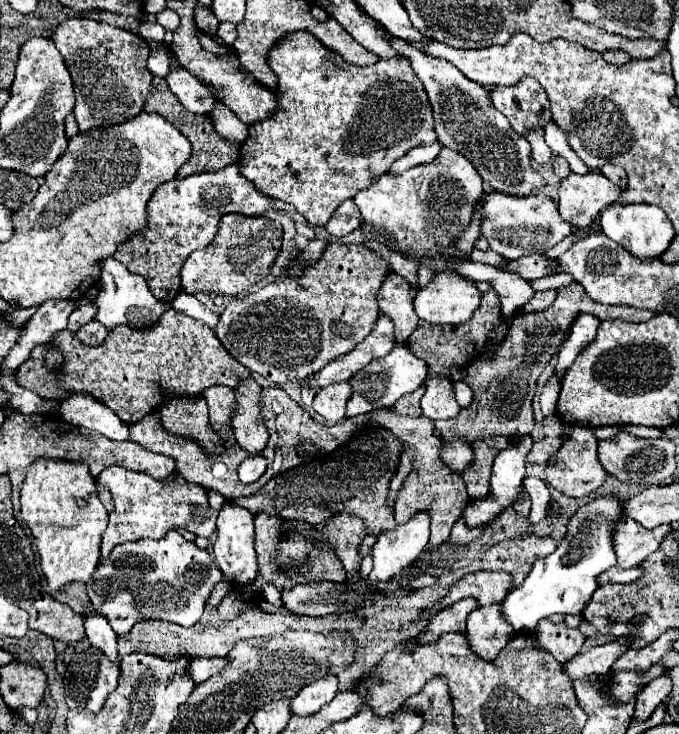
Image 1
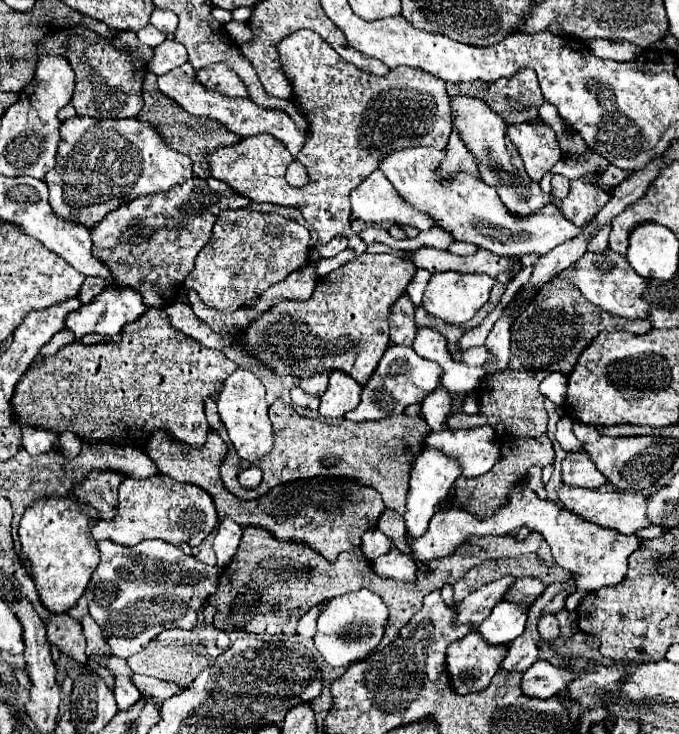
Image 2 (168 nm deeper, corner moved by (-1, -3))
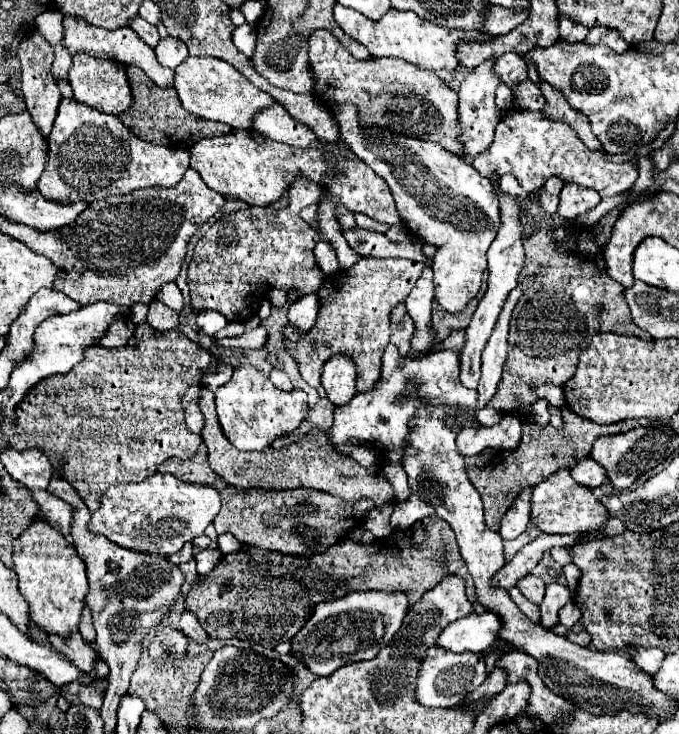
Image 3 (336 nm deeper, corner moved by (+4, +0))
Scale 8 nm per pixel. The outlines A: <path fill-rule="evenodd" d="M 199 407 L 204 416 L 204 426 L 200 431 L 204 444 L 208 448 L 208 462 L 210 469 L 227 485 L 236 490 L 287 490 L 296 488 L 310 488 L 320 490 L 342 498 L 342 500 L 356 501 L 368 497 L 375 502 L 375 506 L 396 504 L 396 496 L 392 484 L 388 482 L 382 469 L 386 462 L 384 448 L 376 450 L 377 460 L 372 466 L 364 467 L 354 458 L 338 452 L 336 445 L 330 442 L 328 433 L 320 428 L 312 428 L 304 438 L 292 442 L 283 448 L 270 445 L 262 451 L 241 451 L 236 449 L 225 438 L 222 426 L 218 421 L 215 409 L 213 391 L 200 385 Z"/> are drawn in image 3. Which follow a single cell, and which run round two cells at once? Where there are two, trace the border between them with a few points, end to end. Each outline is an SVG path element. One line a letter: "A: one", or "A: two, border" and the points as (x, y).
A: one

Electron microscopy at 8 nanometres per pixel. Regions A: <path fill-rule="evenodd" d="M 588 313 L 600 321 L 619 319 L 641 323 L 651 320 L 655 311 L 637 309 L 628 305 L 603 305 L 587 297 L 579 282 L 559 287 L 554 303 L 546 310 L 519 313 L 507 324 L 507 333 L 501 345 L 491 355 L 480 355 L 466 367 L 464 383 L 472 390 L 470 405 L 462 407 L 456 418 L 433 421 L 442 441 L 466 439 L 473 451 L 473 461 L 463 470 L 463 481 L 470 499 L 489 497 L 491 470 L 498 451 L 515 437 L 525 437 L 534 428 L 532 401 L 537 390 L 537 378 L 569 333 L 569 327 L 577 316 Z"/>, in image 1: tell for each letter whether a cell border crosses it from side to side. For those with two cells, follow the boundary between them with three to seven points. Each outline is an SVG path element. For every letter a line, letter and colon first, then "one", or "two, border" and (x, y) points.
A: two, border (508, 440), (504, 436), (498, 435), (474, 439), (470, 443)

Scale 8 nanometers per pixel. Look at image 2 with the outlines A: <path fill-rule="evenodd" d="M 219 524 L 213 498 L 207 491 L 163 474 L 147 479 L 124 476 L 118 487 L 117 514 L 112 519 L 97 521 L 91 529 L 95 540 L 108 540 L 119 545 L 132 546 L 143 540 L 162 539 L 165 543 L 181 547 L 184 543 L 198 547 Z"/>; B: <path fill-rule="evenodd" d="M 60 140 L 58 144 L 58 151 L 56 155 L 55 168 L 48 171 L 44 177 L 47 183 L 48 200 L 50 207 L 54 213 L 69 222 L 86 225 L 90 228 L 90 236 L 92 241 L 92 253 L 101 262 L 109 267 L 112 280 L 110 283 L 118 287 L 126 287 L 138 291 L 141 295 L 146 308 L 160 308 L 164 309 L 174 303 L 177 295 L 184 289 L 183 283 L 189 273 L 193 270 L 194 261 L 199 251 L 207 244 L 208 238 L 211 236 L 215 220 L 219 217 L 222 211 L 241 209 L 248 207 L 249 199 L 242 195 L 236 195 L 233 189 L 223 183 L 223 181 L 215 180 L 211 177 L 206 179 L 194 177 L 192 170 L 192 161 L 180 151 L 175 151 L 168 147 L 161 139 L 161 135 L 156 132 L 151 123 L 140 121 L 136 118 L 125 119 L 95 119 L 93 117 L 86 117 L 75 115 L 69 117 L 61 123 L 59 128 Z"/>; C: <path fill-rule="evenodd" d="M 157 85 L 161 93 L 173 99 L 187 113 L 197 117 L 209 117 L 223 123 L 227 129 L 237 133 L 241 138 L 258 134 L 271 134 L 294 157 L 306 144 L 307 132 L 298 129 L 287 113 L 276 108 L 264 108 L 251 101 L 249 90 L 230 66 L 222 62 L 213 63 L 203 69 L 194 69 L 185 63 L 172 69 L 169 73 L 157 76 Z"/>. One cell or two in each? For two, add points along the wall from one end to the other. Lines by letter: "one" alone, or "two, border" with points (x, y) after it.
A: one
B: two, border (193, 177), (162, 192), (142, 195), (123, 202), (97, 224), (89, 227)
C: two, border (196, 69), (194, 76), (200, 84), (207, 88), (218, 91), (225, 96), (249, 98)

